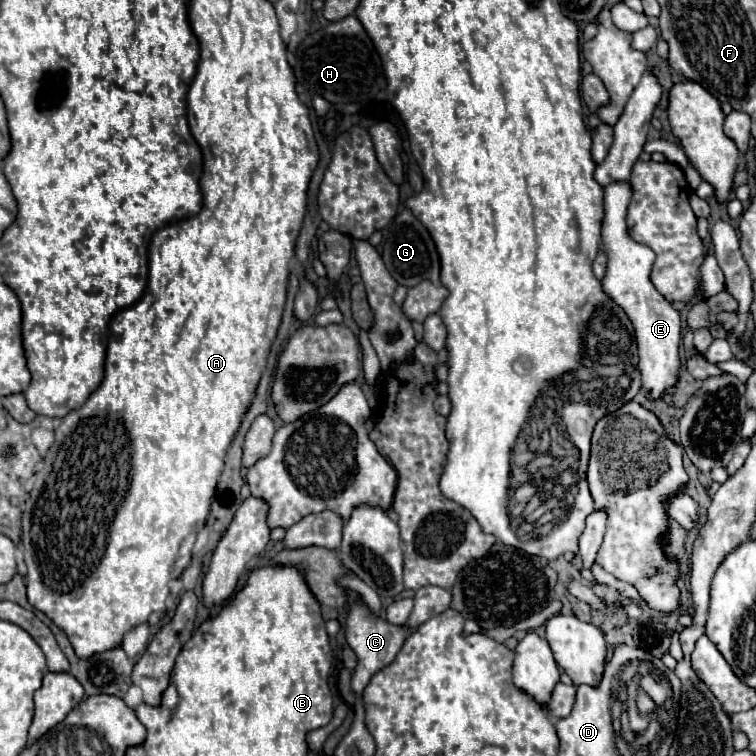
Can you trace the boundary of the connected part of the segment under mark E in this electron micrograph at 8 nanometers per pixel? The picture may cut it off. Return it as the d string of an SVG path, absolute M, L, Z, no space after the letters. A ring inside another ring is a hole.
M615 182L605 186L605 218L603 218L603 244L607 250L607 274L603 278L605 294L625 310L633 328L639 348L639 372L643 382L643 392L651 402L657 402L665 396L669 388L675 388L683 374L683 362L679 356L681 344L681 318L679 312L655 290L649 280L649 272L655 260L653 250L639 242L633 242L627 234L625 214L631 198L629 182Z

